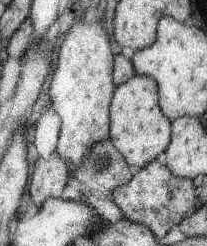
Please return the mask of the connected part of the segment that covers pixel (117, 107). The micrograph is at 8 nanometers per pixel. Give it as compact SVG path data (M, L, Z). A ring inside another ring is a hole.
M124 54L116 56L114 66L114 80L116 80L116 98L112 102L112 134L110 140L116 146L116 152L128 166L144 168L148 162L156 162L158 156L168 150L168 136L170 136L170 122L160 112L160 96L156 80L150 76L136 76L130 58Z

